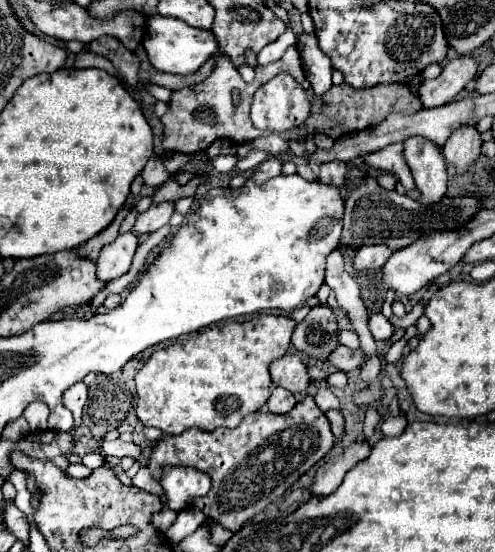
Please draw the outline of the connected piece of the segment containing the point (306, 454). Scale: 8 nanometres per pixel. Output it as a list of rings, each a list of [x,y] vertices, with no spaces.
[[[304,396],[304,400],[300,400],[292,412],[288,414],[264,414],[264,412],[256,412],[256,414],[248,414],[242,424],[234,430],[230,428],[216,428],[212,432],[204,432],[204,430],[196,430],[190,428],[188,432],[182,432],[180,436],[164,436],[156,442],[152,456],[148,460],[148,470],[150,474],[158,480],[160,474],[160,466],[192,466],[200,472],[206,472],[212,476],[212,490],[208,492],[208,496],[194,500],[192,506],[200,508],[208,518],[216,520],[218,524],[222,524],[228,530],[238,530],[242,524],[246,524],[252,516],[256,516],[258,512],[262,512],[268,504],[276,502],[302,474],[306,474],[318,460],[322,460],[330,448],[334,446],[334,436],[330,432],[330,422],[324,416],[324,412],[314,404],[312,396]]]

